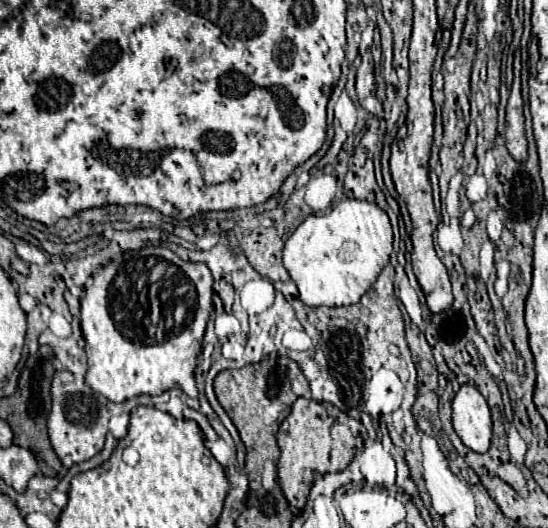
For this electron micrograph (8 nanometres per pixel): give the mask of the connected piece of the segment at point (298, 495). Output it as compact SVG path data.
M299 397L293 403L291 413L279 425L281 457L277 461L277 475L279 487L283 489L289 505L303 509L317 475L347 469L355 451L363 448L359 437L368 437L366 428L359 420L343 413L335 405Z

